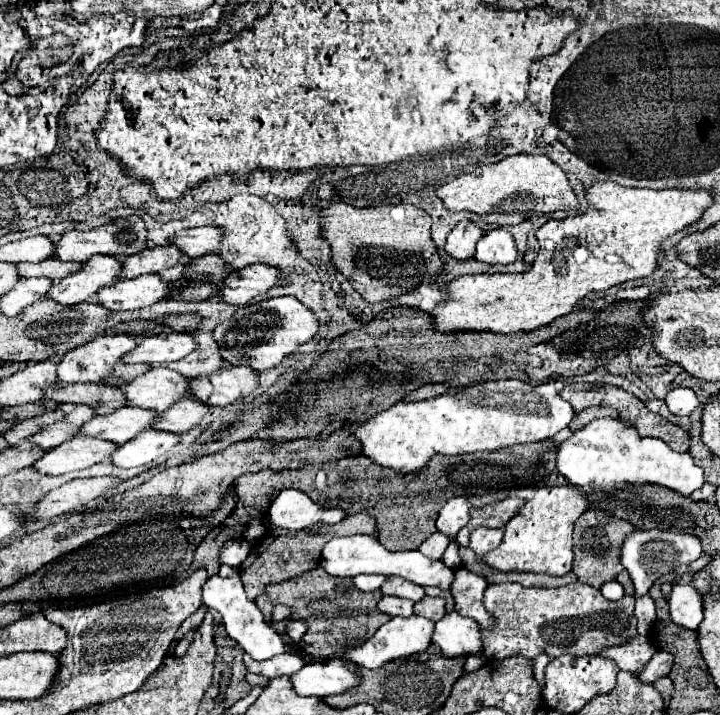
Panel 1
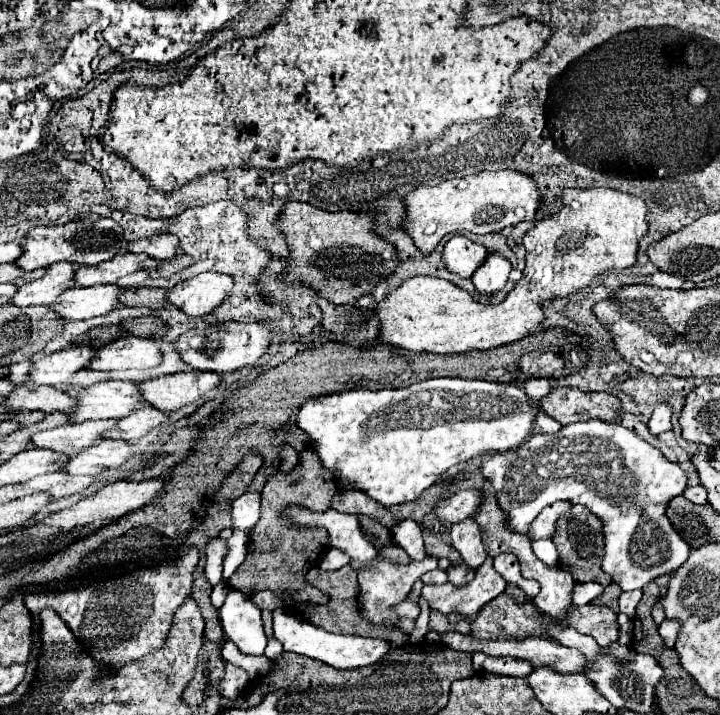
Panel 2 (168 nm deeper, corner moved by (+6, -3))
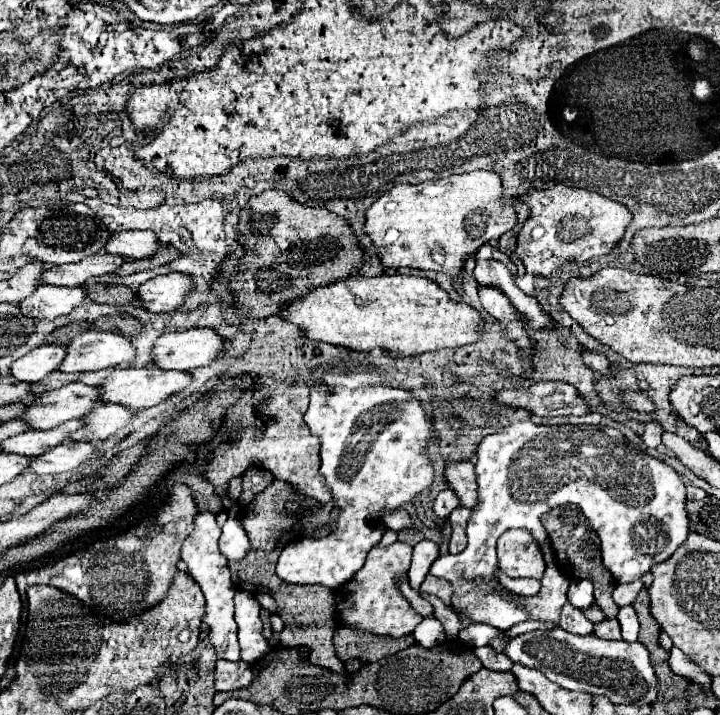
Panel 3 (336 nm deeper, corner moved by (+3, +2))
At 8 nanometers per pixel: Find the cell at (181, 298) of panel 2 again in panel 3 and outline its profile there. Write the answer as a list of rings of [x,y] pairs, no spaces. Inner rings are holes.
[[[172,272],[156,276],[136,288],[138,304],[150,312],[172,312],[178,310],[186,296],[194,290],[194,278],[188,274]]]

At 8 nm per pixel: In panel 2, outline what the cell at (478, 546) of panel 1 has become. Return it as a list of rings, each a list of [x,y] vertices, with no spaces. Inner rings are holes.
[[[473,519],[455,523],[449,533],[451,533],[453,547],[461,553],[463,561],[465,561],[469,567],[477,569],[477,567],[487,559],[485,547],[483,547],[483,543],[481,543],[479,525],[477,525]]]

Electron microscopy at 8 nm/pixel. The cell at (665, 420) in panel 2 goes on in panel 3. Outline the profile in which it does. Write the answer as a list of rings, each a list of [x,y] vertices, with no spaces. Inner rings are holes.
[[[648,422],[646,424],[646,430],[644,430],[644,434],[642,434],[642,438],[644,438],[644,444],[648,446],[648,448],[656,448],[658,444],[660,444],[660,440],[662,440],[662,426],[658,424],[658,422]]]

